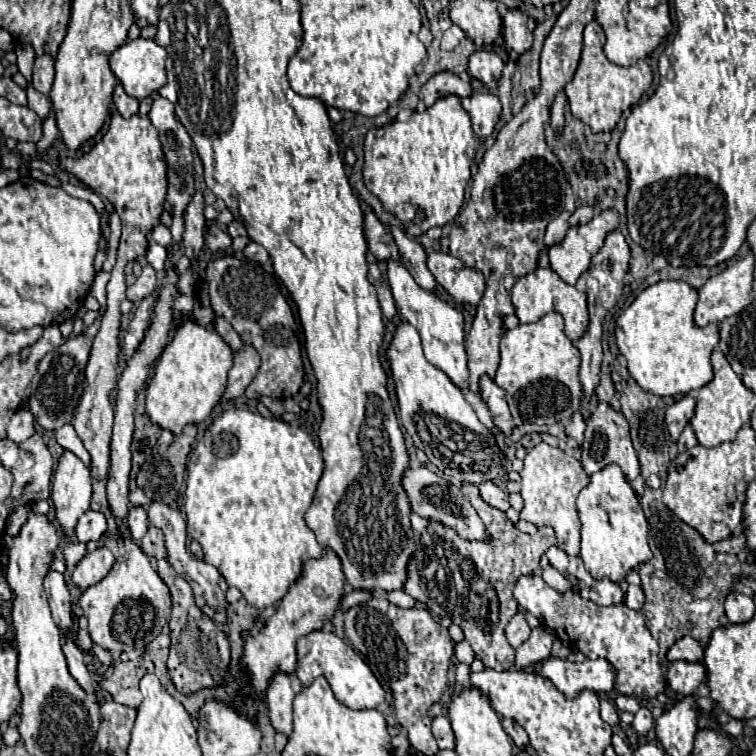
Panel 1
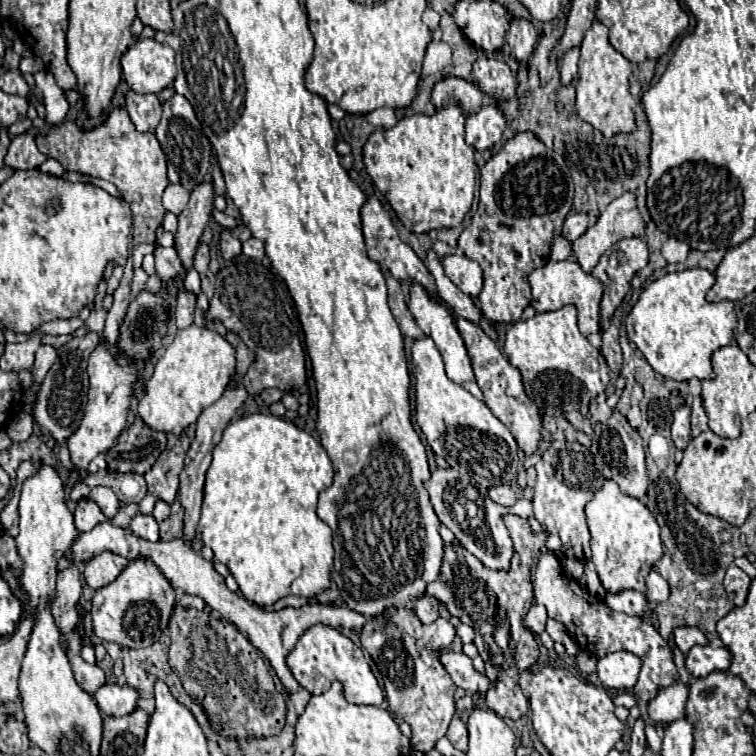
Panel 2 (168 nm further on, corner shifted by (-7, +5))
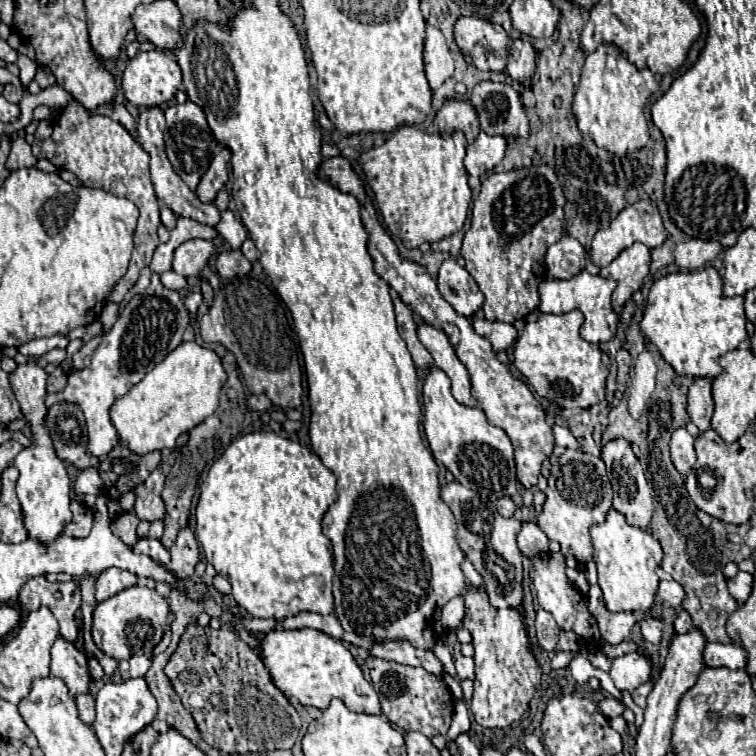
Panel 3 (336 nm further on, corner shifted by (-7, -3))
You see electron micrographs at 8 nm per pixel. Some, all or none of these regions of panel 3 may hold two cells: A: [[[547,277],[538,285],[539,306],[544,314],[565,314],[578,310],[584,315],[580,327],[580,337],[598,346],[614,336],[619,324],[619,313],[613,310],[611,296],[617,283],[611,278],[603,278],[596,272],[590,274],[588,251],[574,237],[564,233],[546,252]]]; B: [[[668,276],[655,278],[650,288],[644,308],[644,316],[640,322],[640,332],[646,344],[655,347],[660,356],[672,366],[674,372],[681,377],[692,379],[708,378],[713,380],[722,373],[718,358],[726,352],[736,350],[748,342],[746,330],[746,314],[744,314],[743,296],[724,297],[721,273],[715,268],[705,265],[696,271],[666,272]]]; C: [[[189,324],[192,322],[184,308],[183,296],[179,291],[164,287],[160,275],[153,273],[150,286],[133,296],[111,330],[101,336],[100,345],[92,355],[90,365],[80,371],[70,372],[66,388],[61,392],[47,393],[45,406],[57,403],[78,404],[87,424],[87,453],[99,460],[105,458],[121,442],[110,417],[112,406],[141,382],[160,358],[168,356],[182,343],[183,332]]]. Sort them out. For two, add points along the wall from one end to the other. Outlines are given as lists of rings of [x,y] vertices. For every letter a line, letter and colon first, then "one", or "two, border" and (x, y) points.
A: two, border (587, 268), (567, 278), (547, 277)
B: one
C: one

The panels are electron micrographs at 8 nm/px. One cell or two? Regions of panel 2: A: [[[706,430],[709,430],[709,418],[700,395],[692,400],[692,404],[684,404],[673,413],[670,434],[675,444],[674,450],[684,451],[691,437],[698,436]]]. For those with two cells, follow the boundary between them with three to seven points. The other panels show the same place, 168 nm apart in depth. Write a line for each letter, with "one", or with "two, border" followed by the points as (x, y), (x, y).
A: two, border (689, 405), (690, 421), (691, 436)

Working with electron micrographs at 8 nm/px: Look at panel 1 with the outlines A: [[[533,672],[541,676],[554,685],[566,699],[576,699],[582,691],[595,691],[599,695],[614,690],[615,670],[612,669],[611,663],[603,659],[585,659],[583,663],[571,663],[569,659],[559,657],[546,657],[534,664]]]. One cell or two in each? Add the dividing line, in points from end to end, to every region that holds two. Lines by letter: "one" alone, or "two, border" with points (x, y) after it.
A: one

